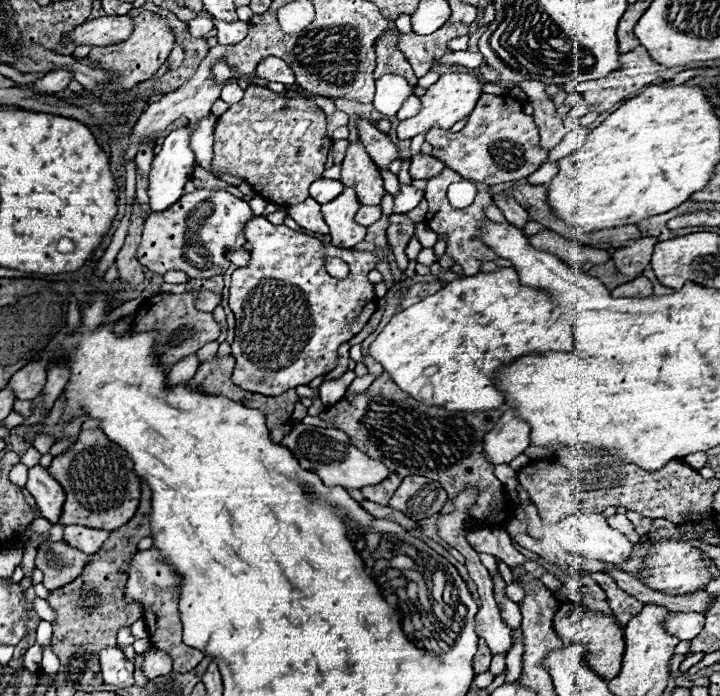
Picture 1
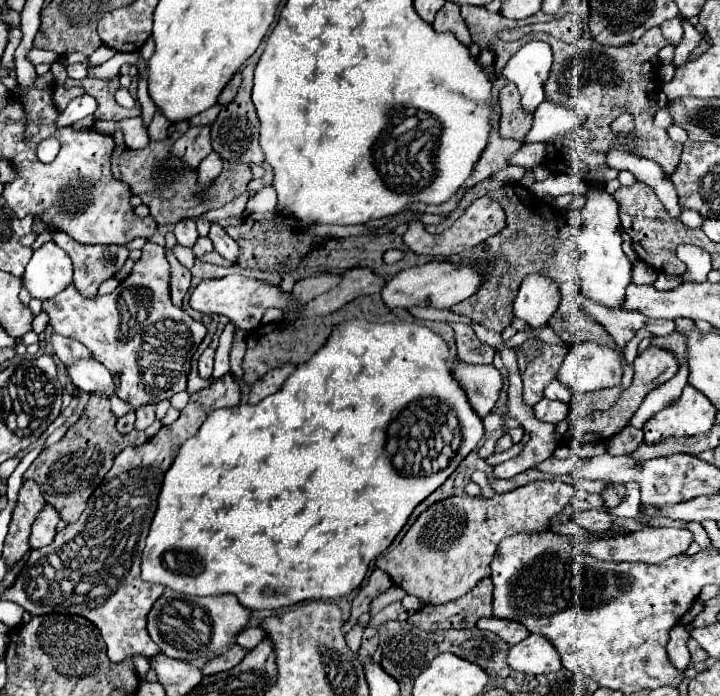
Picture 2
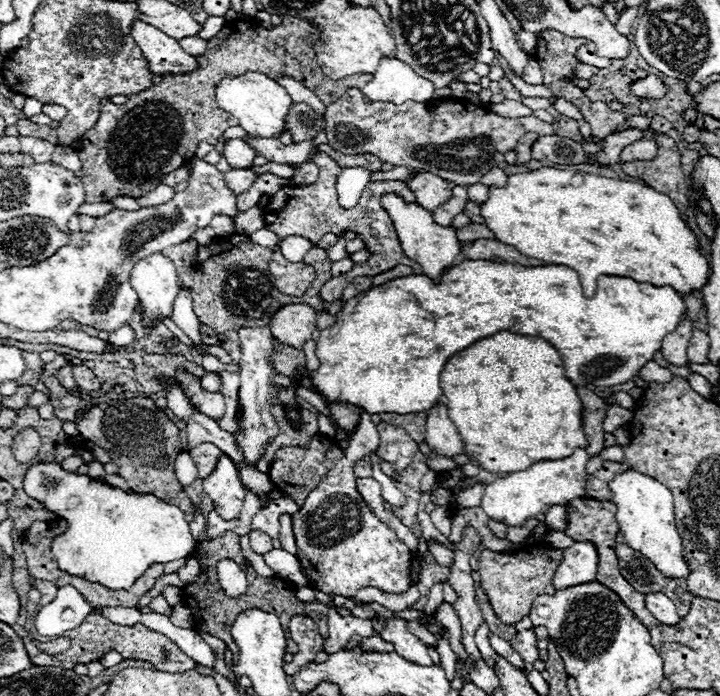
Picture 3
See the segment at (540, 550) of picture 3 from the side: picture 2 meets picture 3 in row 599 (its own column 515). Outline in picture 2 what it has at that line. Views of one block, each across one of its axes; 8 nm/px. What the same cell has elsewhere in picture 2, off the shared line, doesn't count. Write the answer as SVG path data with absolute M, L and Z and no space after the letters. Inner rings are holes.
M538 480L530 482L526 486L520 486L516 490L504 492L504 494L494 494L492 498L484 496L450 496L446 500L434 502L428 506L426 512L422 512L416 522L410 526L410 530L404 534L400 544L378 556L376 566L382 568L384 572L390 574L392 582L400 586L406 594L412 594L426 604L446 604L452 602L464 594L468 594L480 580L490 578L490 562L496 556L498 544L514 534L542 534L548 530L550 520L570 502L572 494L576 490L564 482L550 482L550 480Z

